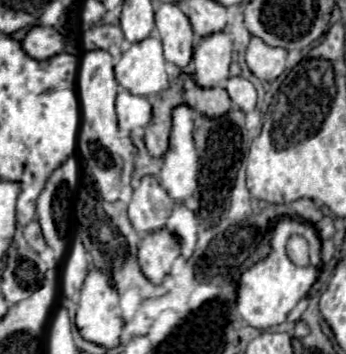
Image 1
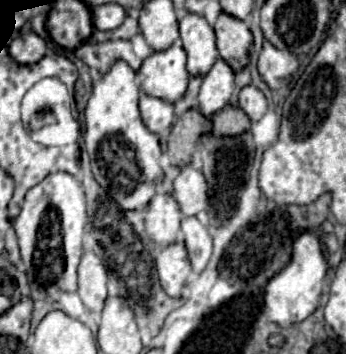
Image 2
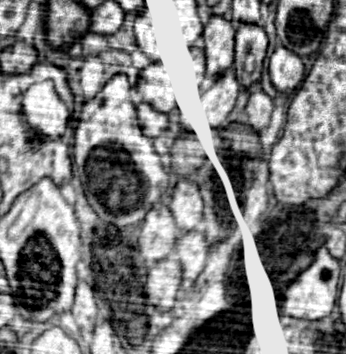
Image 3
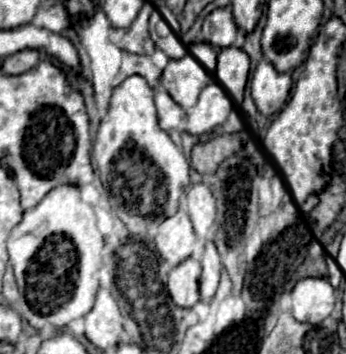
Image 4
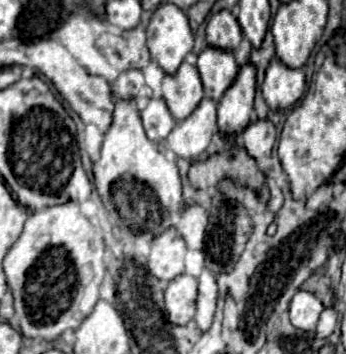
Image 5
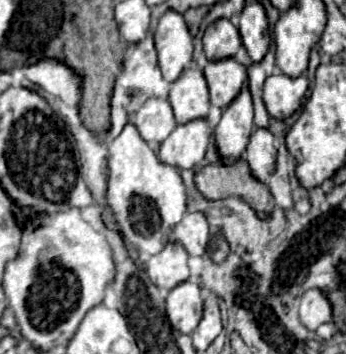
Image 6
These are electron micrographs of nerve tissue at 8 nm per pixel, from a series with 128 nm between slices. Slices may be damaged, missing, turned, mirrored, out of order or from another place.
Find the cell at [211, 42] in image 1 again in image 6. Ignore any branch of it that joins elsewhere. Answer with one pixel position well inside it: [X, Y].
[184, 150]

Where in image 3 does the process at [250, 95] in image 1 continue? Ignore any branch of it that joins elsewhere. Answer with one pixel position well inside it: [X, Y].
[260, 108]

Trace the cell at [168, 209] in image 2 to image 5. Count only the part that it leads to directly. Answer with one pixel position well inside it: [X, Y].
[167, 256]

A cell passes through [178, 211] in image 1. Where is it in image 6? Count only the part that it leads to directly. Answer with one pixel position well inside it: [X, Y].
[210, 326]

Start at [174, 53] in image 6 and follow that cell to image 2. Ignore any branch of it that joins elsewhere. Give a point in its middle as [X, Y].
[158, 22]

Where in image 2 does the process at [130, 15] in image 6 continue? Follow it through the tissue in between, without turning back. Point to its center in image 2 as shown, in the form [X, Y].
[108, 18]

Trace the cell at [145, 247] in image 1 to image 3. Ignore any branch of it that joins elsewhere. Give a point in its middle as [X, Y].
[164, 277]

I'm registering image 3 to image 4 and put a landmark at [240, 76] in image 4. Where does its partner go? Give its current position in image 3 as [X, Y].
[260, 64]

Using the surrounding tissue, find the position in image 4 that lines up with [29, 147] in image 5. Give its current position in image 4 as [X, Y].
[35, 143]

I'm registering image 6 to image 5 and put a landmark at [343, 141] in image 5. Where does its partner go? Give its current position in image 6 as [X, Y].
[343, 141]

